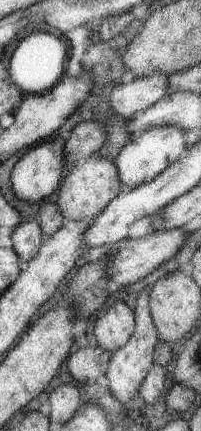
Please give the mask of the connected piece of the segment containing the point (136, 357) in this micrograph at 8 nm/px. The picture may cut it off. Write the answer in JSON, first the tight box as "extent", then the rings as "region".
{"extent":[105,288,159,403],"region":[[[150,288],[142,289],[138,293],[136,301],[134,301],[134,310],[132,310],[134,330],[130,339],[124,343],[121,347],[118,347],[116,351],[110,355],[110,360],[107,364],[105,376],[108,378],[108,389],[110,393],[120,401],[120,403],[126,403],[132,399],[132,395],[136,394],[138,385],[142,383],[146,371],[150,369],[150,365],[153,363],[154,345],[159,341],[157,337],[156,329],[152,324],[150,313],[148,312],[148,303]]]}

